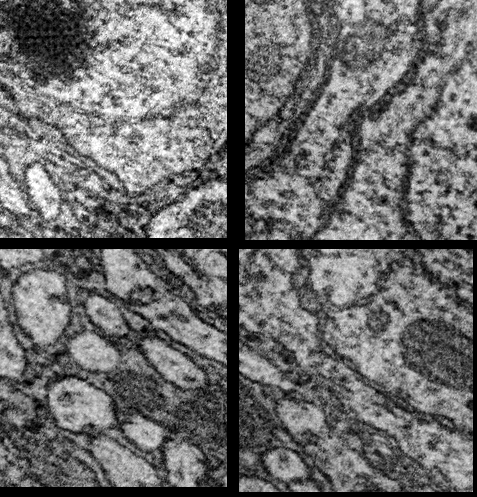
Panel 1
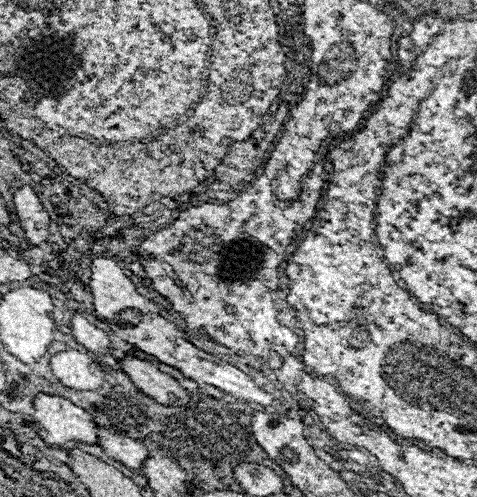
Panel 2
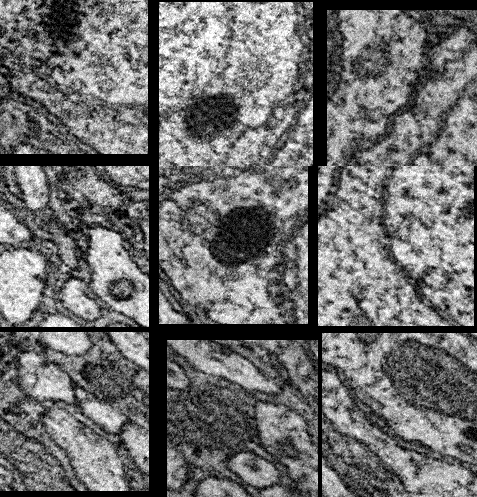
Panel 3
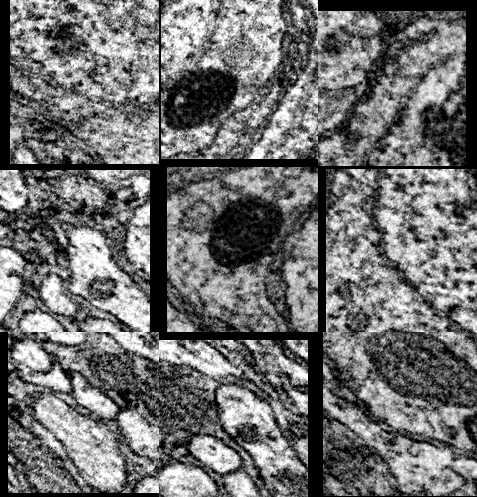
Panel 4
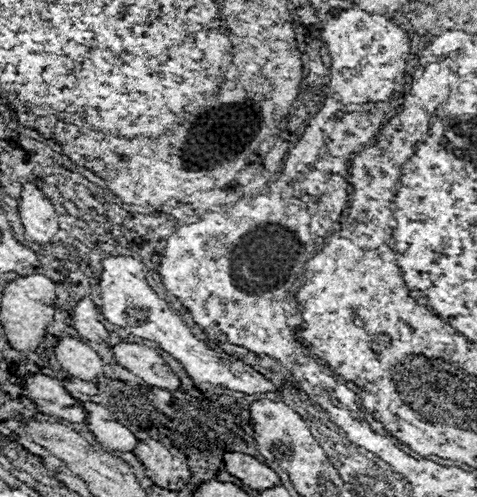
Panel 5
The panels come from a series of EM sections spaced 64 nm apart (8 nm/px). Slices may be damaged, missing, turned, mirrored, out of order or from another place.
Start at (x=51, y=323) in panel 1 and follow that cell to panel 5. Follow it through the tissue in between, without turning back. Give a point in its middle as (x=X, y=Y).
(x=28, y=306)

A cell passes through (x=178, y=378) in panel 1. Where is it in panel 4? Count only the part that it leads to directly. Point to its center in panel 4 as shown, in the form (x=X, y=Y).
(x=132, y=336)

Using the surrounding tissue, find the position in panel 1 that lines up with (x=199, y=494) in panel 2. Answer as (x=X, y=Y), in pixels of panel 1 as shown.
(x=211, y=472)

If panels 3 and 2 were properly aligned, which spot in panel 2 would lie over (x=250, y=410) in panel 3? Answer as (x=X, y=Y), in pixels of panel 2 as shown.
(x=242, y=417)

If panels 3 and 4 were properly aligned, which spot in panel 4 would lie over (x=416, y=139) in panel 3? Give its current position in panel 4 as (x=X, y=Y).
(x=378, y=127)

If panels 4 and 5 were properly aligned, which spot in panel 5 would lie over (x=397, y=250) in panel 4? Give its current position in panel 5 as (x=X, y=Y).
(x=417, y=271)

